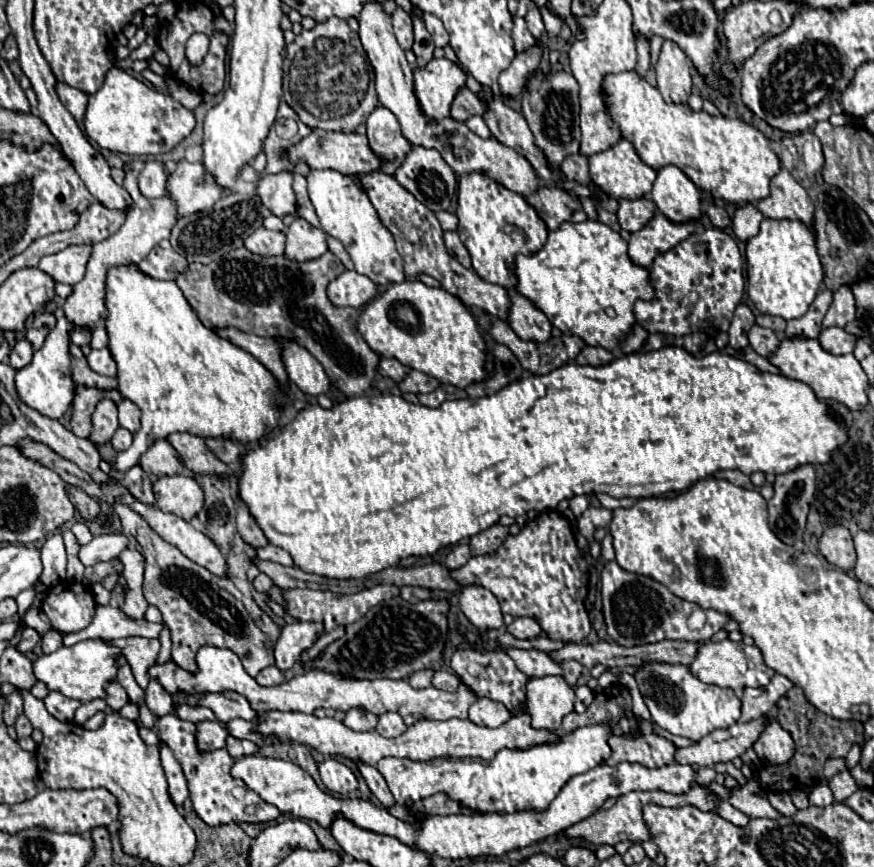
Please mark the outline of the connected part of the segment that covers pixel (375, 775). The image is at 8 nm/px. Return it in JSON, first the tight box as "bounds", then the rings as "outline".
{"bounds":[357,763,395,809],"outline":[[[357,763],[357,767],[359,767],[361,775],[365,777],[365,781],[367,781],[369,789],[373,791],[373,795],[375,795],[387,809],[389,809],[391,805],[395,805],[395,799],[393,799],[389,787],[387,787],[383,775],[381,775],[375,767],[369,767],[369,765],[365,765],[365,763]]]}

